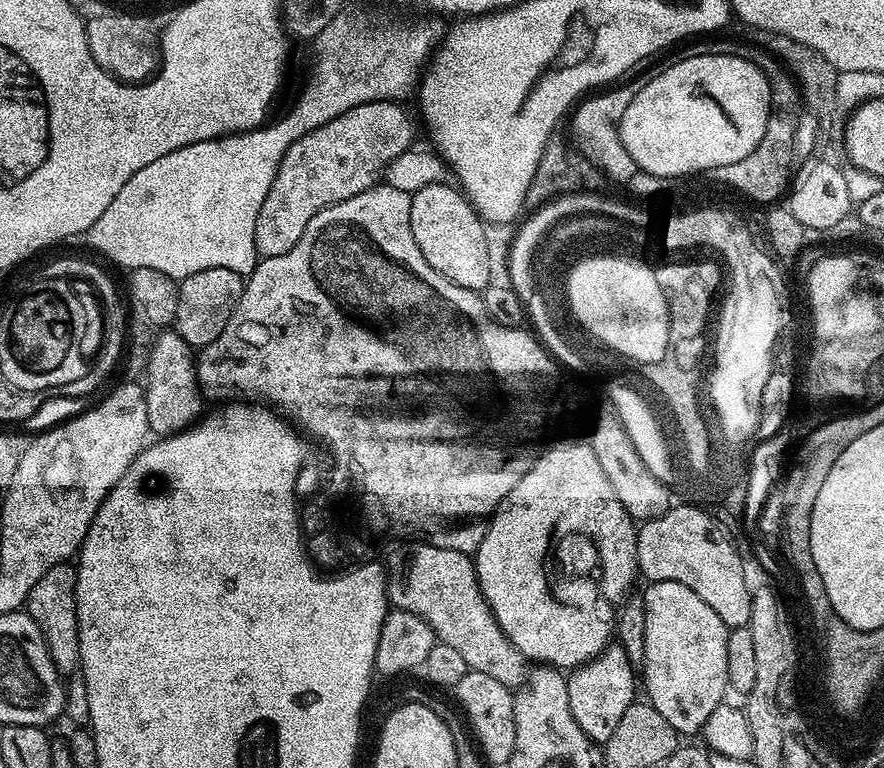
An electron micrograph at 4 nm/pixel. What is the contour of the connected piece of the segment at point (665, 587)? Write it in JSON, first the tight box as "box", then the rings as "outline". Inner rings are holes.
{"box":[642,580,730,733],"outline":[[[653,580],[647,587],[648,589],[643,589],[642,592],[644,605],[646,606],[646,646],[644,647],[644,662],[642,665],[642,688],[643,691],[644,688],[648,691],[647,703],[652,704],[654,710],[658,710],[658,714],[662,714],[662,718],[666,718],[666,722],[670,722],[670,726],[674,726],[676,733],[699,733],[710,718],[710,714],[714,714],[714,710],[719,704],[725,703],[726,696],[724,696],[724,692],[729,691],[728,675],[726,674],[726,638],[730,630],[724,625],[722,618],[718,618],[718,614],[714,614],[714,610],[710,610],[710,606],[706,606],[706,602],[702,602],[702,598],[698,598],[698,594],[694,594],[694,590],[690,590],[690,586],[682,586],[682,582],[658,582]]]}

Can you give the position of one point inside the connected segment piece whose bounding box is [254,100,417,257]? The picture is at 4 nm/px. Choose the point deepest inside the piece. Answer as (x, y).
(350, 153)

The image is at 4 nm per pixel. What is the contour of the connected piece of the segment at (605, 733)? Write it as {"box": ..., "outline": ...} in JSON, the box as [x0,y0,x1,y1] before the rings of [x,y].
{"box":[567,646,637,746],"outline":[[[609,646],[599,656],[575,669],[567,677],[567,681],[570,714],[574,714],[574,722],[582,726],[584,733],[594,743],[602,746],[610,738],[610,734],[614,734],[622,714],[626,714],[628,707],[637,699],[637,669],[630,662],[630,658],[626,658],[621,648]]]}

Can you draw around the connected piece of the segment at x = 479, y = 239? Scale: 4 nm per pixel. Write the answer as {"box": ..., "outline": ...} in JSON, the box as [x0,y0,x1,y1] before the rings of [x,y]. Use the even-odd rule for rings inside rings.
{"box":[410,182,489,293],"outline":[[[443,182],[426,185],[411,193],[410,234],[422,250],[422,258],[458,286],[483,293],[488,286],[489,251],[486,250],[485,221],[472,207],[472,203],[459,187]]]}

